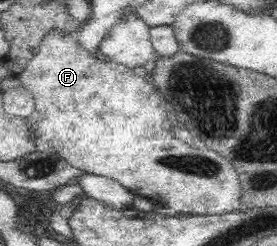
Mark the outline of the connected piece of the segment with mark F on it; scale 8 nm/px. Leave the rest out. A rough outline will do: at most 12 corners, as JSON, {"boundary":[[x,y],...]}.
{"boundary":[[49,34],[17,76],[54,154],[183,215],[240,209],[155,85]]}

